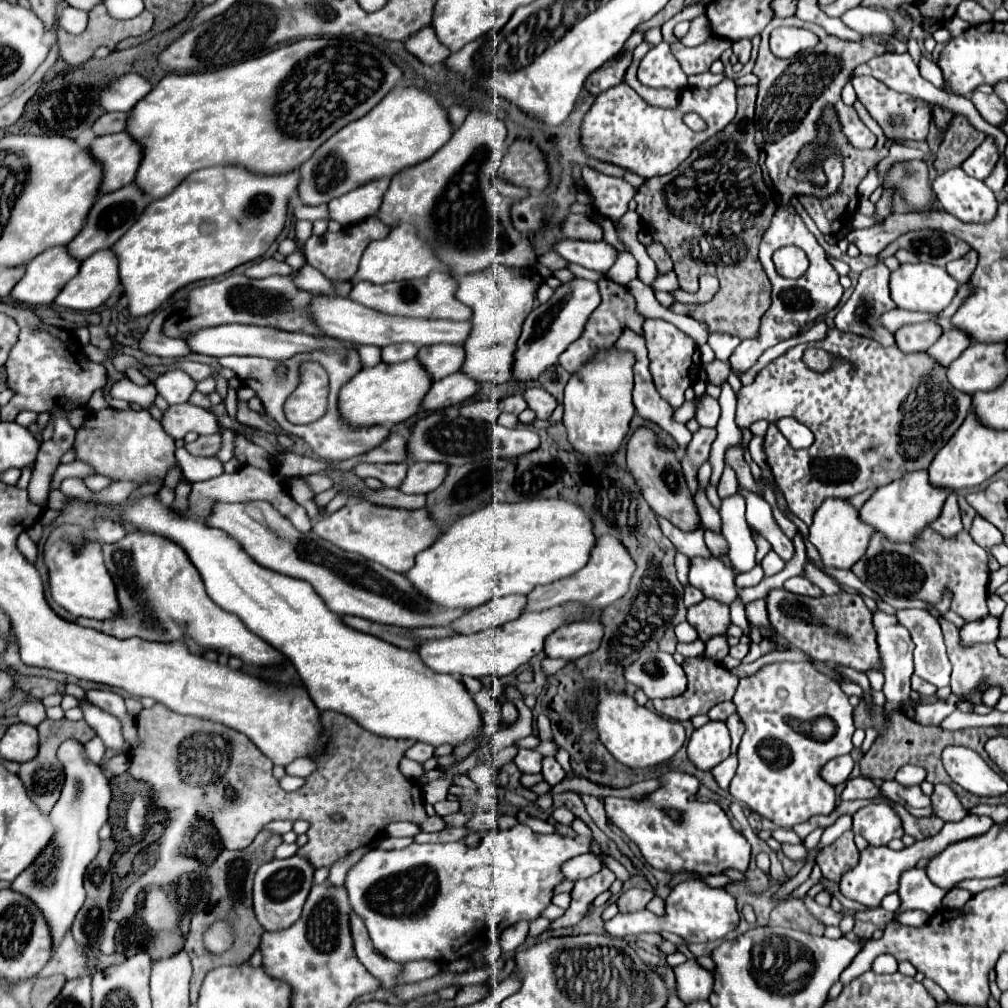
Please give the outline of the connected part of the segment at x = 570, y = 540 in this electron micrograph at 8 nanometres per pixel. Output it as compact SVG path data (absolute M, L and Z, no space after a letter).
M532 499L524 503L500 503L490 505L460 517L454 521L428 549L416 555L412 569L404 577L416 587L416 591L428 601L446 609L472 609L480 603L488 603L494 597L526 595L536 585L546 585L556 579L568 577L588 561L594 547L594 533L590 517L574 503L562 499Z

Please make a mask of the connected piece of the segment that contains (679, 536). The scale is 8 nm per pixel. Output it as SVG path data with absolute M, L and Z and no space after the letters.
M672 525L672 543L678 547L680 553L684 553L690 559L712 557L710 549L704 543L704 529L700 529L700 527L694 529L694 531L680 531L678 527Z

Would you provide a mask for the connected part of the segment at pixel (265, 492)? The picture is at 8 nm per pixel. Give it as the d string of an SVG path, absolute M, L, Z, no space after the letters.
M240 467L236 473L228 475L228 473L222 473L220 477L214 477L214 479L208 479L208 481L202 481L202 483L194 483L192 485L192 493L188 495L188 505L190 505L190 513L196 515L198 519L204 519L208 513L212 513L212 507L216 503L242 503L242 501L268 501L276 511L280 511L286 519L292 521L292 525L306 533L310 529L310 519L308 519L308 525L306 525L306 509L302 505L298 505L288 493L286 489L282 487L280 483L280 477L274 473L274 471L262 471L262 469L256 469L256 467Z

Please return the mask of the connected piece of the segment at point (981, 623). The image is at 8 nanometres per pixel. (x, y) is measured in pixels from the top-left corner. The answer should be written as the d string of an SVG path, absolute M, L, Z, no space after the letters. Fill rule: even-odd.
M988 615L986 619L970 621L964 627L960 627L960 643L964 647L976 645L976 643L992 643L998 639L998 619Z

